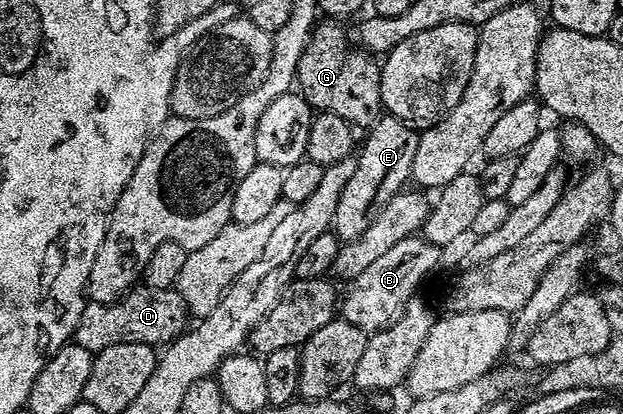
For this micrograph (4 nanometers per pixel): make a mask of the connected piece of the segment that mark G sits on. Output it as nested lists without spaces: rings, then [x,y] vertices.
[[[322,20],[311,30],[304,56],[300,56],[296,86],[315,111],[340,116],[355,128],[369,128],[384,114],[380,96],[382,68],[369,50],[350,47],[350,38],[342,26],[334,20]]]

